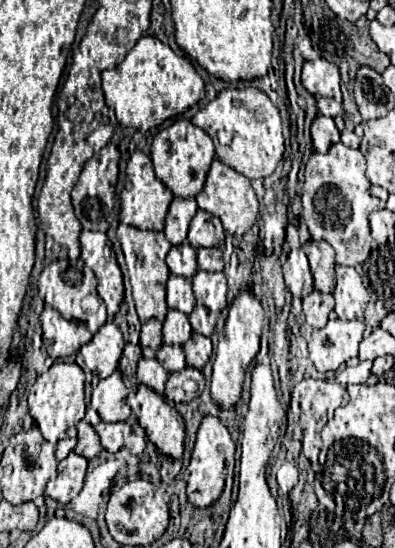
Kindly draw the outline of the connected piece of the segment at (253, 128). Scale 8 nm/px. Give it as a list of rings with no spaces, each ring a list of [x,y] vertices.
[[[246,87],[246,89],[226,89],[218,93],[214,101],[210,101],[204,109],[200,109],[192,123],[204,129],[216,147],[216,157],[242,173],[248,179],[262,179],[268,177],[285,151],[285,139],[282,137],[280,113],[274,103],[264,95],[260,89]]]

